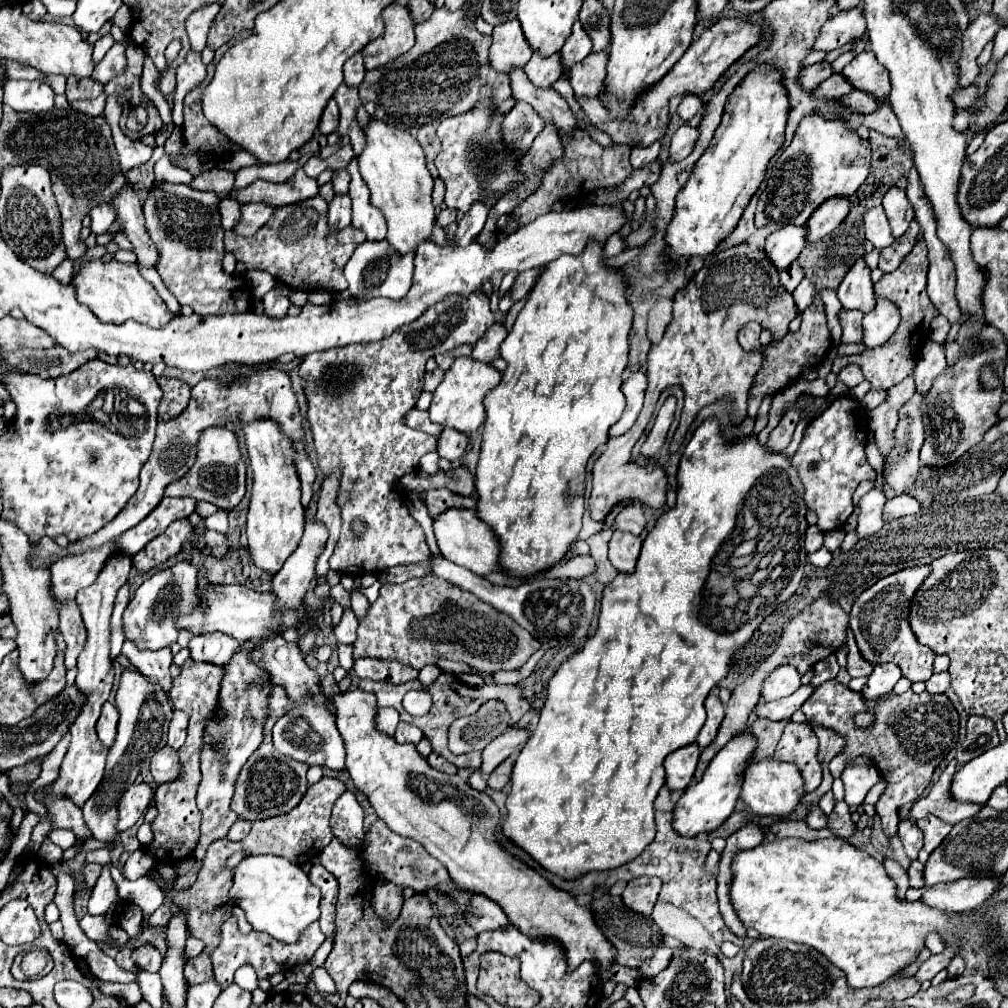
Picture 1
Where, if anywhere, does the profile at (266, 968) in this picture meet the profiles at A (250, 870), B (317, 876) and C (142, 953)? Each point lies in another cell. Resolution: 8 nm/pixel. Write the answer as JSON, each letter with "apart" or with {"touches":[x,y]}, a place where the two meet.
{"A":{"touches":[284,941]},"B":{"touches":[321,929]},"C":"apart"}

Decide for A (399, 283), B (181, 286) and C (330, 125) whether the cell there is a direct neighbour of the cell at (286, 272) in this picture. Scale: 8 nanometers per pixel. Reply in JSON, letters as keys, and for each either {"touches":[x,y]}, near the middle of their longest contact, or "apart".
{"A":{"touches":[347,262]},"B":{"touches":[224,245]},"C":"apart"}

